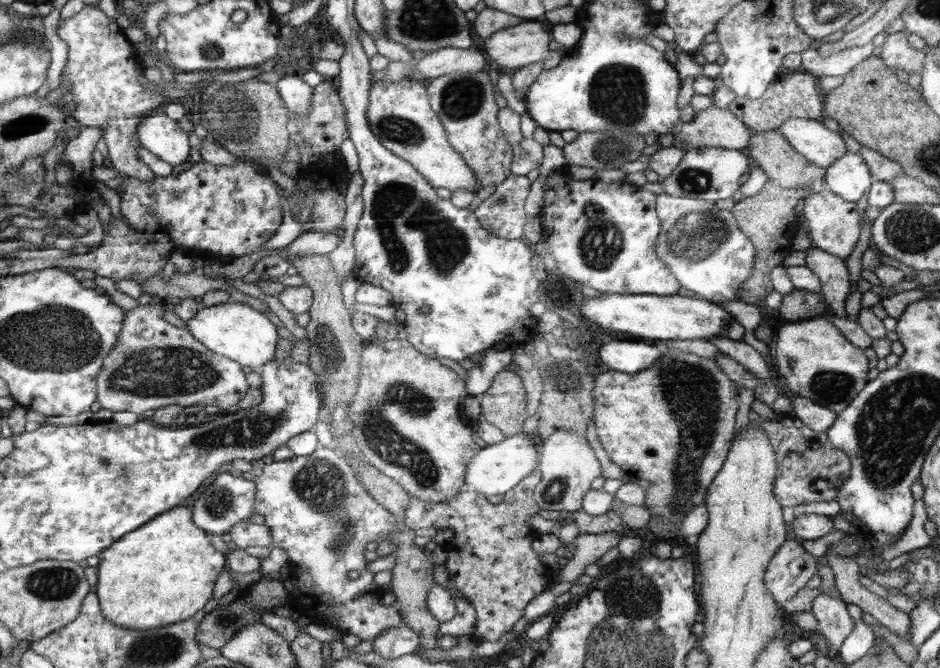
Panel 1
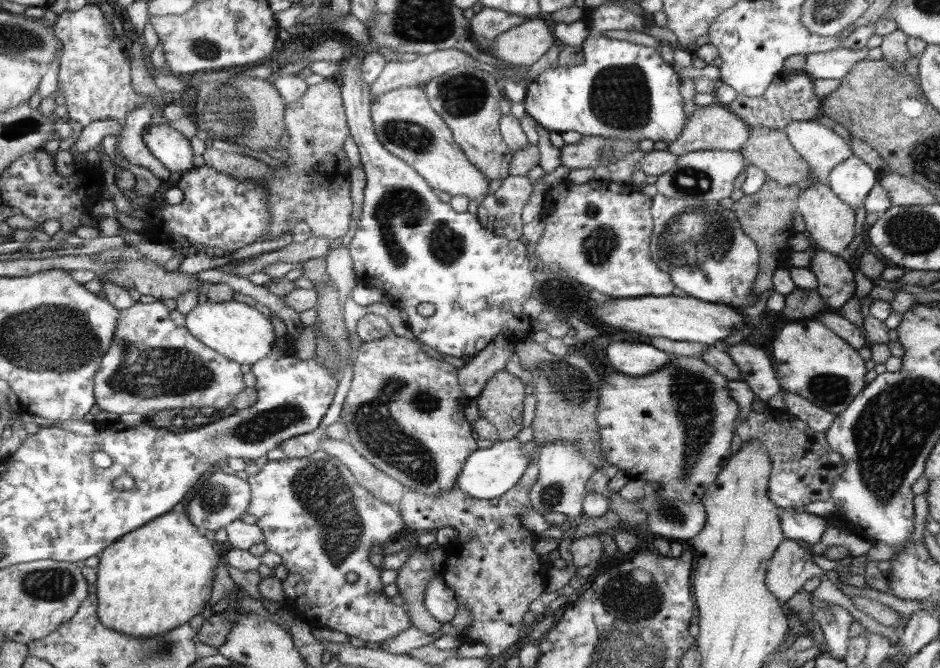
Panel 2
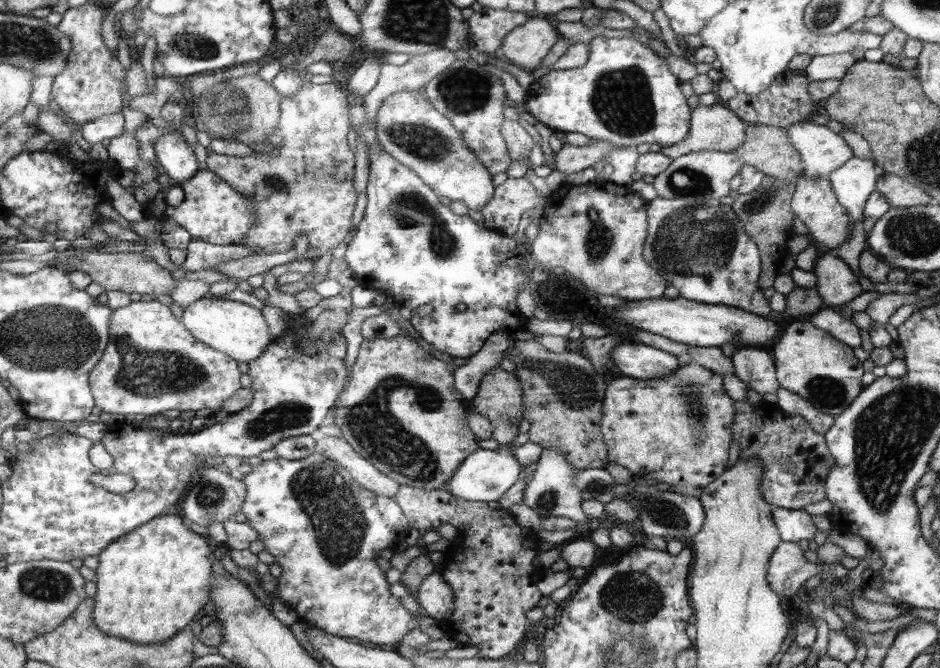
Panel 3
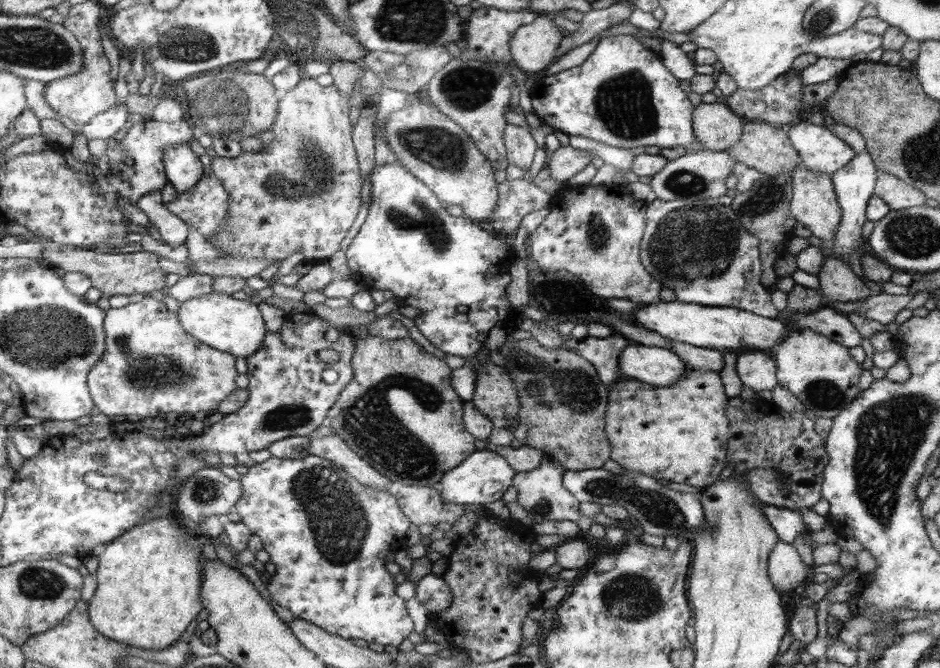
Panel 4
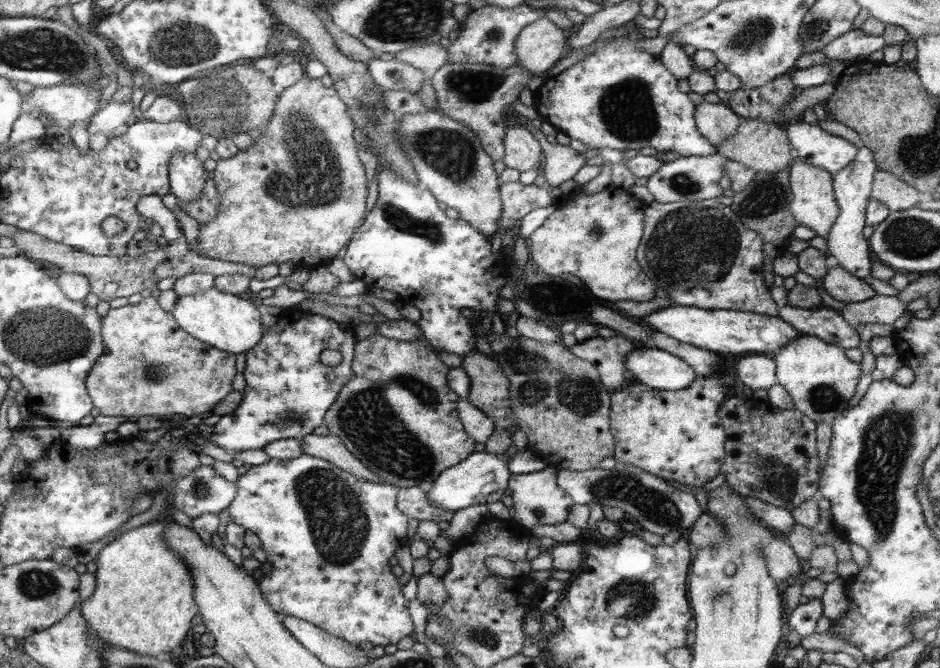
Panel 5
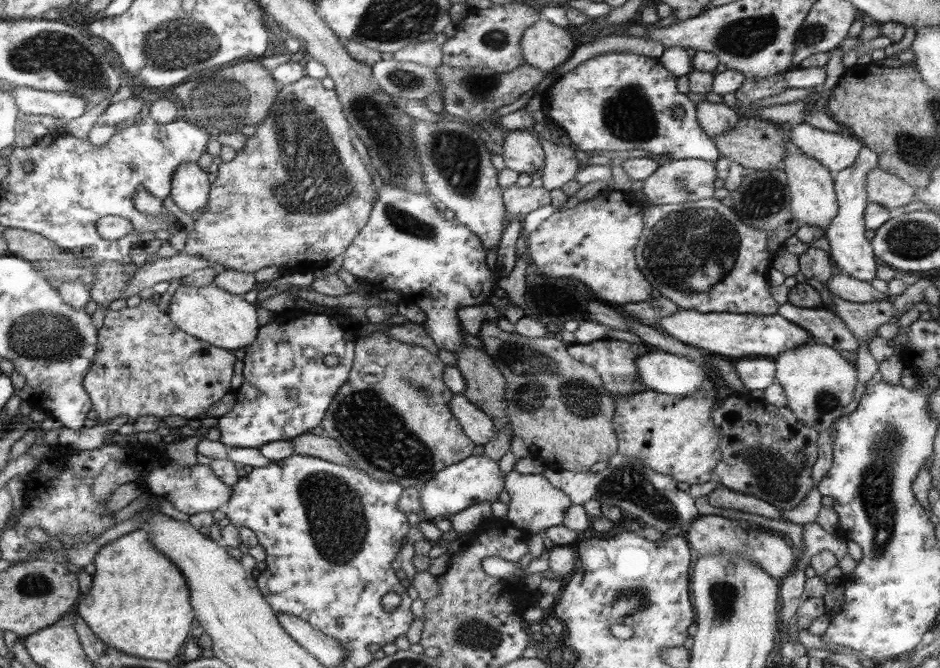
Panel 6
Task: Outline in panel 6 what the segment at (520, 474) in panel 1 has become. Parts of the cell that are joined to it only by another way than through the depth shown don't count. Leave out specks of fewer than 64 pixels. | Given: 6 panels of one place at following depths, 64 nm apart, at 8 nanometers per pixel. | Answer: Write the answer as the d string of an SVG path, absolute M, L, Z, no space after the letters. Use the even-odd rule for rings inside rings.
M470 456L459 464L452 464L437 473L435 479L428 480L419 488L420 500L423 502L423 520L452 518L473 504L498 501L500 493L505 489L506 475L500 472L498 462L486 456Z

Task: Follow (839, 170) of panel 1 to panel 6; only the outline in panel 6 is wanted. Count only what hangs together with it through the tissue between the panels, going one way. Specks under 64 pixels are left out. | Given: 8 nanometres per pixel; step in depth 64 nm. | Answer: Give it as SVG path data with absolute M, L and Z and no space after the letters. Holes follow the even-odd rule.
M864 146L859 152L859 158L850 167L845 168L834 176L835 193L838 197L839 214L834 222L828 226L825 238L828 240L831 260L837 264L839 270L863 281L876 278L876 270L880 262L874 255L871 240L866 238L865 210L869 202L866 192L866 175L878 167L878 155L870 148Z

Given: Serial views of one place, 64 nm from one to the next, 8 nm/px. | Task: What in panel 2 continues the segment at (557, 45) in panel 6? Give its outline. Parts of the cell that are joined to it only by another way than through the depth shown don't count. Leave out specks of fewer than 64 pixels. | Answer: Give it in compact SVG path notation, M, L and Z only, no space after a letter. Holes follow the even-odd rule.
M544 16L526 18L520 26L500 35L489 54L506 65L532 66L550 50L554 42L557 39L544 22Z

